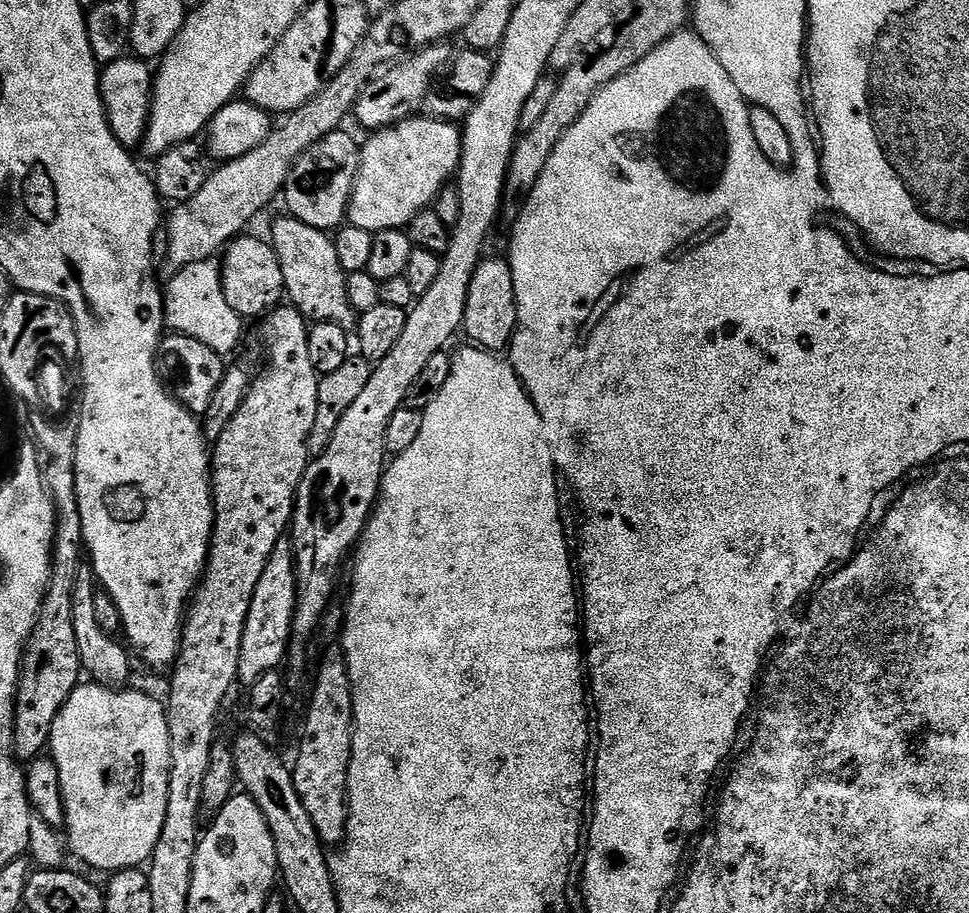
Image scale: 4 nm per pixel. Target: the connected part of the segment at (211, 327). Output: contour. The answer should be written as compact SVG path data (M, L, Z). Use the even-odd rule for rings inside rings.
M215 259L194 262L171 277L172 280L163 289L164 322L173 333L198 338L210 350L227 357L240 344L240 335L244 332L245 321L226 302L222 290L220 264Z

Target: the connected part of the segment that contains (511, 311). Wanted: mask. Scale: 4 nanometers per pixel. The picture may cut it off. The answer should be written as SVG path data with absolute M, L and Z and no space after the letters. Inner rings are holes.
M481 259L474 270L474 278L470 278L470 286L466 294L466 310L464 311L463 335L468 335L473 345L485 350L507 349L512 342L512 334L516 331L516 295L514 294L514 278L512 266L507 259Z

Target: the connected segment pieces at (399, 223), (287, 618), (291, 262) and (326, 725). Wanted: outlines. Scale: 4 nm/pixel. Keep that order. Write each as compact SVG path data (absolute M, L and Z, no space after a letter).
M420 114L415 118L399 120L389 128L373 131L369 136L372 137L363 141L360 150L360 165L352 187L352 200L348 203L347 223L373 234L391 228L404 228L416 217L416 213L425 211L440 195L441 188L457 175L464 145L461 129L455 123L433 120Z
M285 538L274 546L258 586L250 602L246 626L242 634L242 654L238 654L238 681L241 685L250 686L262 678L262 674L277 671L280 663L289 655L288 640L292 635L292 618L296 613L296 558L291 539Z
M291 214L272 224L272 249L276 251L278 266L282 266L284 292L291 307L297 308L305 321L317 324L341 324L351 329L357 323L348 297L348 277L338 262L335 239L325 229L306 226L306 222Z
M343 651L328 652L324 656L324 661L320 664L320 669L316 672L316 685L312 688L312 697L308 700L308 713L304 716L304 737L300 740L300 757L292 768L294 778L294 790L298 790L298 798L302 800L302 806L306 806L306 814L310 814L310 822L314 822L314 830L318 830L320 843L325 846L340 846L344 843L345 836L348 835L348 771L350 770L350 758L352 757L352 711L354 702L352 701L352 683L348 677L348 662Z

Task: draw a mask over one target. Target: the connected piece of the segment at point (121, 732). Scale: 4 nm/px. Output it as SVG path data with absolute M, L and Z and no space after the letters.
M81 683L66 698L62 710L58 710L58 718L54 718L54 726L50 730L48 748L50 758L58 766L60 789L64 799L64 828L66 829L66 844L80 860L85 860L92 868L97 868L103 874L121 872L127 868L140 868L151 861L154 846L158 846L158 838L162 834L162 822L166 822L166 798L170 794L170 774L172 759L170 758L170 726L168 714L163 703L160 704L152 696L144 692L128 692L118 688L107 688L105 684Z

